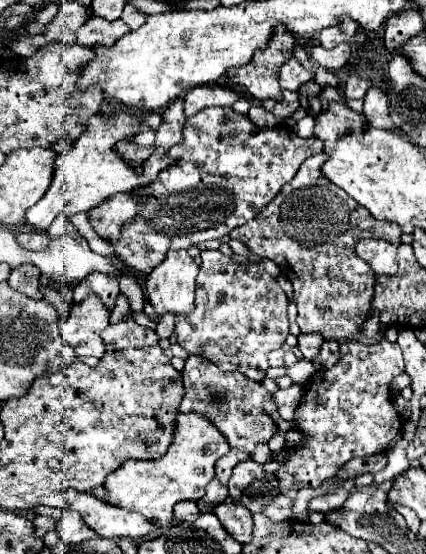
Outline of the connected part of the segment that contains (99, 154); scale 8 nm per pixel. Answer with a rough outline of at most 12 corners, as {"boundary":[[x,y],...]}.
{"boundary":[[94,115],[26,223],[48,231],[116,193],[144,187],[174,161],[150,155],[136,175],[112,151],[154,131],[132,115]]}

